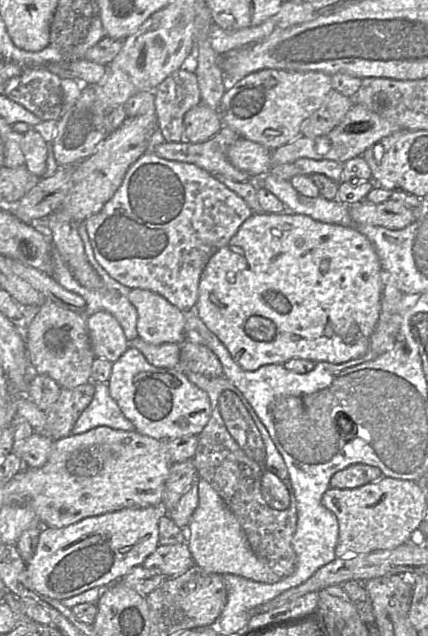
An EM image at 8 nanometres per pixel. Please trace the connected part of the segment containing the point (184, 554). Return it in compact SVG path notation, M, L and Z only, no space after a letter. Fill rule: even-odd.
M187 543L158 545L142 563L144 568L158 571L168 578L187 571L194 565Z

